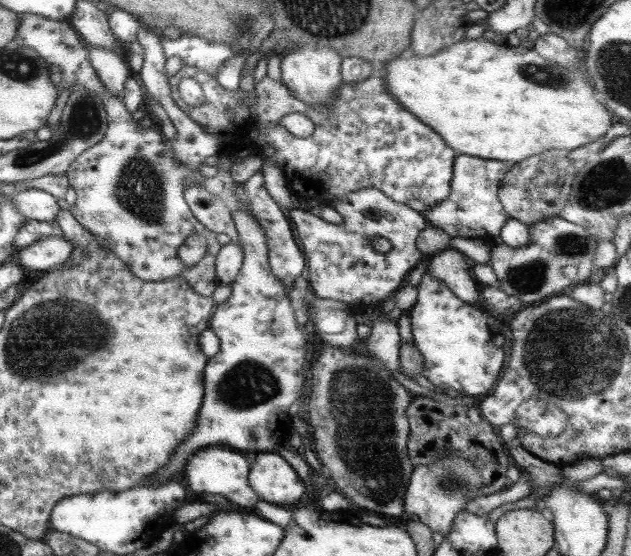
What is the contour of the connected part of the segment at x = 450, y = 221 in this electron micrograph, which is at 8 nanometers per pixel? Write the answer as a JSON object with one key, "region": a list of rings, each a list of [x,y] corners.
{"region":[[[463,154],[455,156],[447,197],[431,209],[425,210],[423,217],[429,221],[429,226],[441,229],[450,238],[463,237],[489,242],[499,235],[501,226],[508,218],[496,193],[502,175],[509,171],[510,166],[510,163],[499,160],[479,159]]]}

